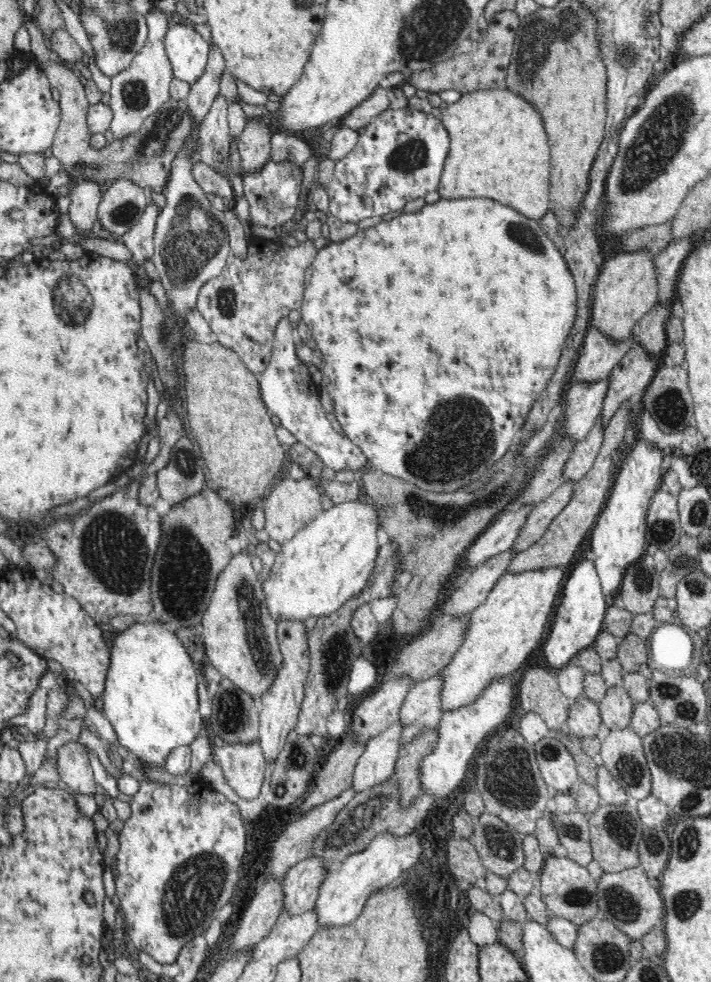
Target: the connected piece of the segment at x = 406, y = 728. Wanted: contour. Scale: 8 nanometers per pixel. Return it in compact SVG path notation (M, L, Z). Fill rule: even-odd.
M434 675L418 681L406 694L398 718L402 725L400 746L409 743L424 729L436 729L436 724L440 722L444 713L440 707L442 686L444 686L444 679L440 675Z

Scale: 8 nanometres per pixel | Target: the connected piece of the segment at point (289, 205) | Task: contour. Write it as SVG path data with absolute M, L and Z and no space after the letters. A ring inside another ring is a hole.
M268 158L268 162L258 172L242 174L243 194L249 202L250 218L247 227L268 226L276 230L282 230L282 224L299 215L298 194L300 192L302 168L297 168L293 162L274 162Z

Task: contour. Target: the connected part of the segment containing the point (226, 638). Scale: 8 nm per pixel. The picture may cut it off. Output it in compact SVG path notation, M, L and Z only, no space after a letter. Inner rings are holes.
M240 551L235 557L232 556L230 562L218 574L216 590L204 616L202 639L209 664L257 703L260 696L268 690L268 686L272 686L278 670L282 668L282 653L277 641L277 622L268 612L265 594L260 585L261 578L254 572L250 555L247 551Z

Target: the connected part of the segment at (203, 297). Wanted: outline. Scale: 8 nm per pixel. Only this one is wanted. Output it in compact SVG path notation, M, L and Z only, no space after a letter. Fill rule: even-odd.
M318 219L309 223L305 230L308 238L300 244L292 242L286 236L278 240L251 236L246 256L236 257L231 253L226 258L226 266L222 268L222 272L200 288L198 312L210 325L213 339L222 347L234 350L242 363L254 374L265 372L267 366L270 365L275 346L275 333L280 320L286 318L292 310L301 310L305 292L305 272L310 260L314 260L318 252L312 240L321 234L320 227Z

